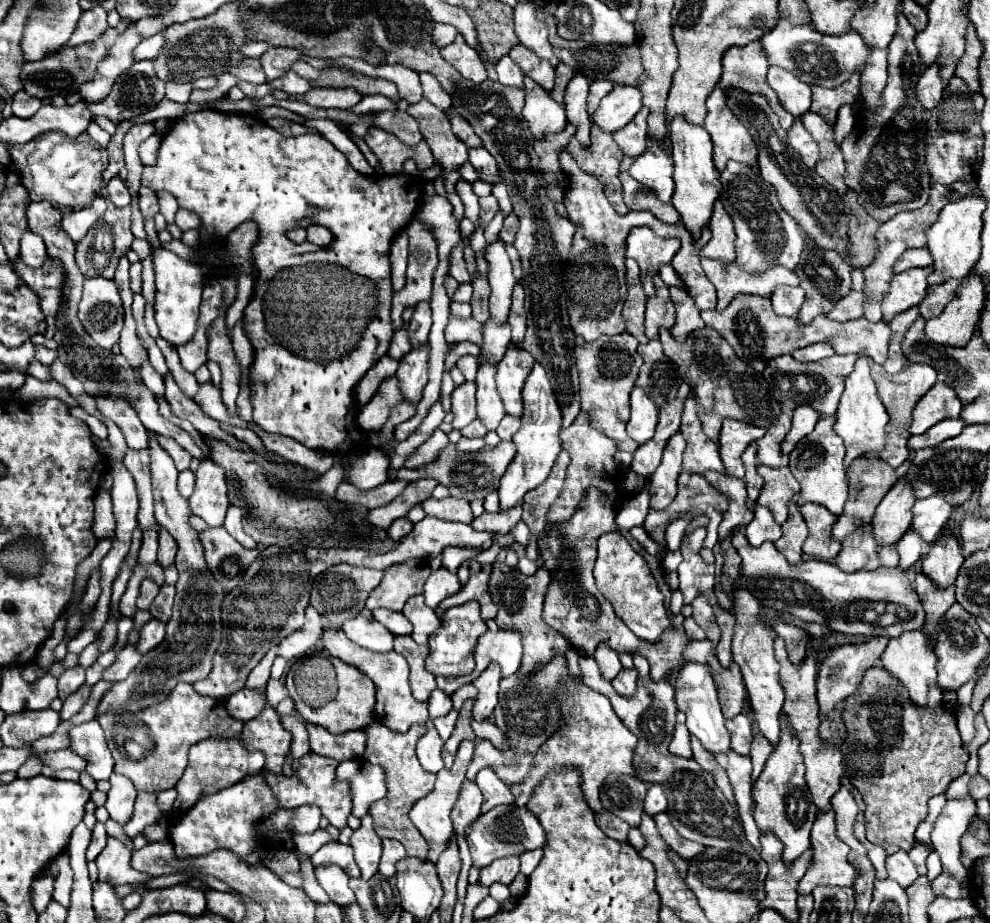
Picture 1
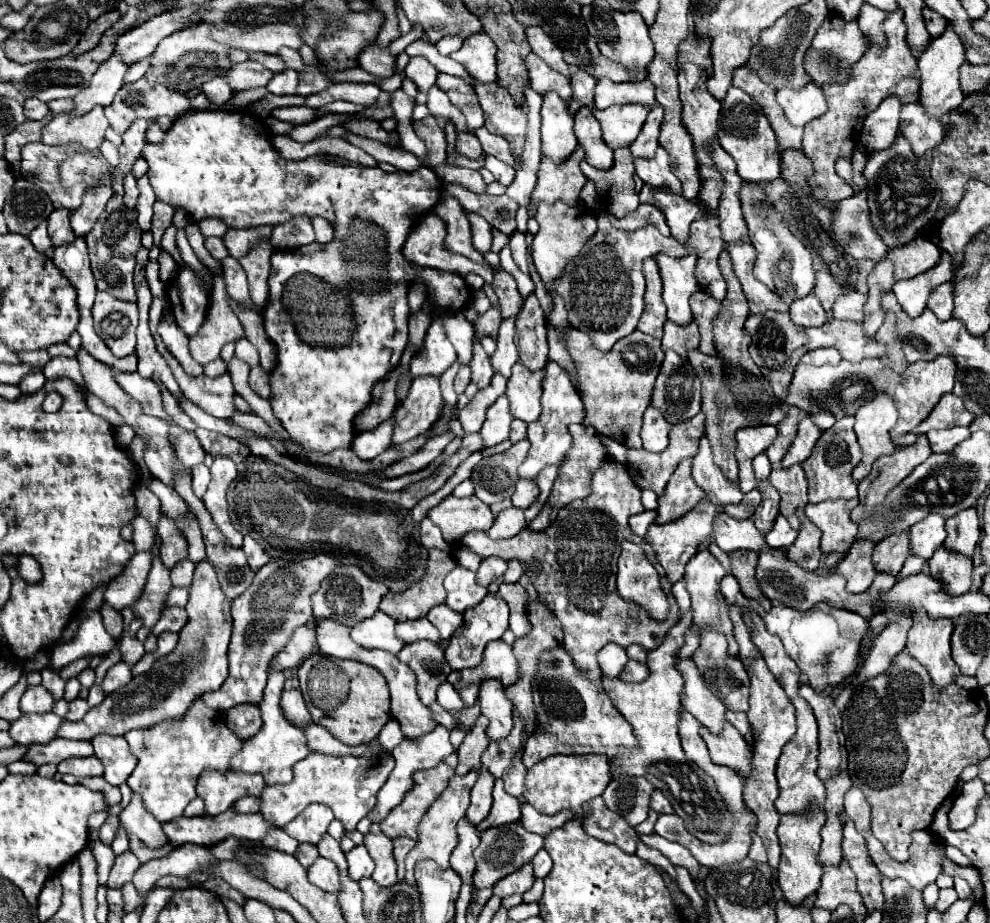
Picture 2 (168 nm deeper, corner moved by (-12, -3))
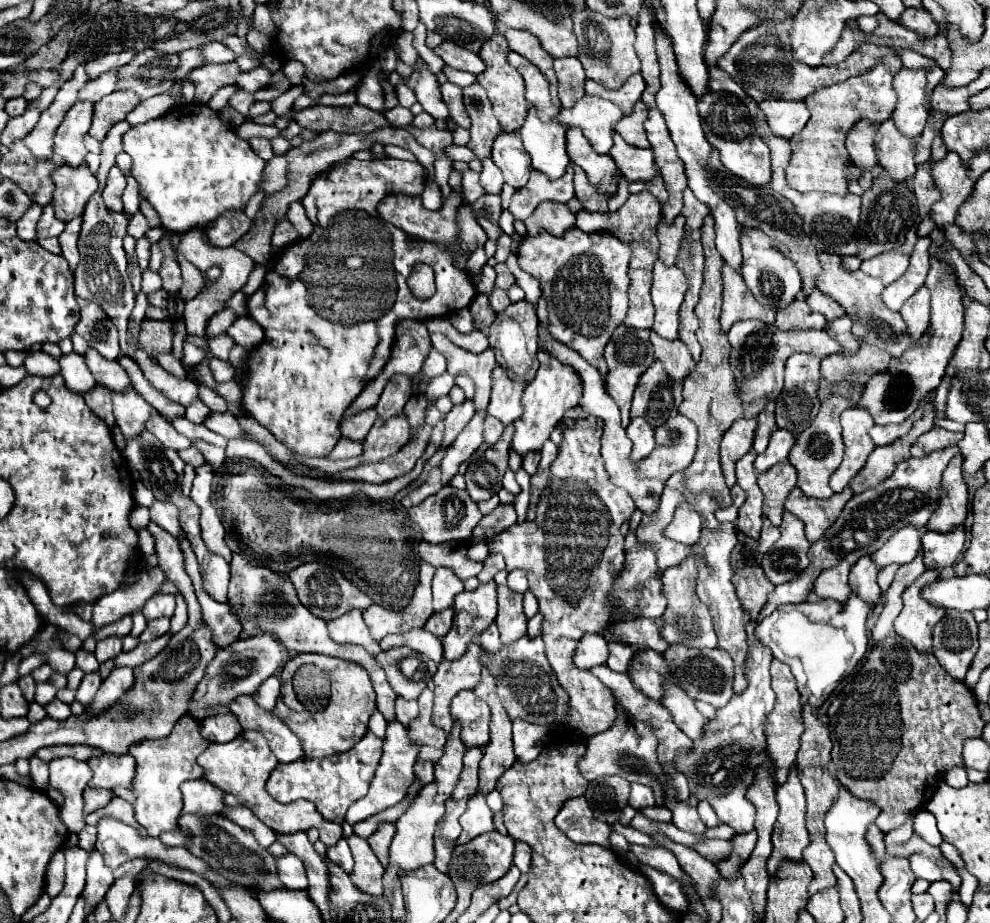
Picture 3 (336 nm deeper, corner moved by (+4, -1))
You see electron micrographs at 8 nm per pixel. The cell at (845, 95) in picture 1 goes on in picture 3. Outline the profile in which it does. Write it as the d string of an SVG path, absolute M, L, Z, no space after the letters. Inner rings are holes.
M878 62L862 76L854 76L848 78L846 82L820 88L812 96L808 96L806 106L812 116L808 124L790 140L792 158L790 166L786 168L786 180L790 188L798 192L812 192L812 190L834 192L834 194L848 192L848 178L860 178L860 170L852 166L850 156L846 152L844 146L846 132L860 118L868 118L870 122L880 124L892 116L898 100L892 80L894 80L892 70L884 62Z

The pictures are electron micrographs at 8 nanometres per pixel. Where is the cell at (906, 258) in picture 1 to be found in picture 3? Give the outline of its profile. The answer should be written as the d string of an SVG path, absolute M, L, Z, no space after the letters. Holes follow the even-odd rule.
M908 230L906 234L906 242L896 248L896 250L890 250L890 252L884 252L884 254L878 254L870 260L864 260L860 270L866 272L868 276L876 276L884 282L884 286L892 284L894 280L898 280L906 268L908 268L908 262L910 262L910 254L914 250L914 244L916 244L918 236L914 230Z

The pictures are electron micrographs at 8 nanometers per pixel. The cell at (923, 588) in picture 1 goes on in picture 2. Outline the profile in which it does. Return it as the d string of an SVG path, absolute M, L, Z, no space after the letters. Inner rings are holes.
M946 546L936 548L936 554L928 560L930 574L944 582L950 594L964 594L970 590L970 574L972 574L972 558L948 550Z

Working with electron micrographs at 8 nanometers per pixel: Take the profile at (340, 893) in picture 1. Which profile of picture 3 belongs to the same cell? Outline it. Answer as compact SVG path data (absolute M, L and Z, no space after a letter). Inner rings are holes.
M286 854L282 858L276 858L280 880L286 888L290 890L306 890L308 888L308 878L306 878L306 868L302 860L294 854Z

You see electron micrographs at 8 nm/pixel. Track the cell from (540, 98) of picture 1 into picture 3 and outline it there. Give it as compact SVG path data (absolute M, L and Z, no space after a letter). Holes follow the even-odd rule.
M528 108L526 122L520 128L524 150L532 158L532 168L556 180L566 172L570 158L566 154L566 128L556 122L542 122L536 108Z

